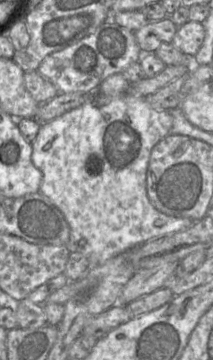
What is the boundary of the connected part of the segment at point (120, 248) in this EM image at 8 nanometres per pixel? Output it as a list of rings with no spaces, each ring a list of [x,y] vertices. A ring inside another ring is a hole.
[[[122,73],[109,76],[101,82],[97,89],[88,94],[88,100],[84,104],[64,113],[63,115],[51,121],[40,123],[41,126],[39,132],[31,143],[32,162],[35,167],[37,167],[42,172],[43,176],[39,192],[46,196],[64,215],[70,227],[70,241],[67,246],[70,250],[70,253],[82,253],[90,260],[92,266],[101,265],[107,260],[125,253],[158,236],[165,236],[166,234],[186,230],[190,228],[194,223],[188,218],[168,216],[158,211],[151,204],[148,198],[146,177],[151,151],[159,141],[170,134],[170,130],[173,125],[173,117],[168,110],[155,109],[152,107],[152,105],[148,102],[147,97],[129,95],[129,86],[130,82],[128,82]]]

